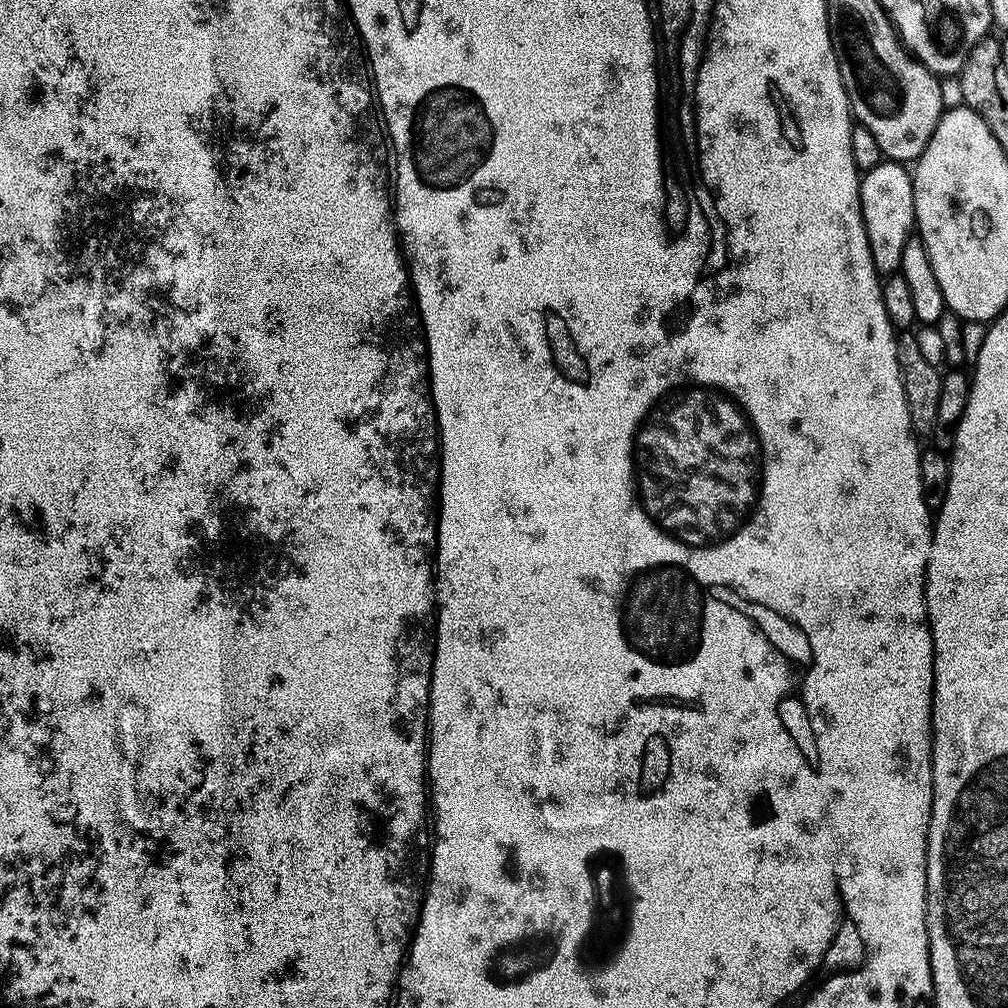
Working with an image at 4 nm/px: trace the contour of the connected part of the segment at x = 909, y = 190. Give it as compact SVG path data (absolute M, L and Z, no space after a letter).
M864 178L860 182L860 201L862 202L862 218L864 219L864 225L866 226L866 234L868 235L868 241L870 242L870 254L874 258L874 266L876 271L880 273L881 277L888 278L900 272L902 266L902 256L906 251L906 246L910 237L913 235L916 228L916 185L911 179L908 180L872 180L876 178Z

